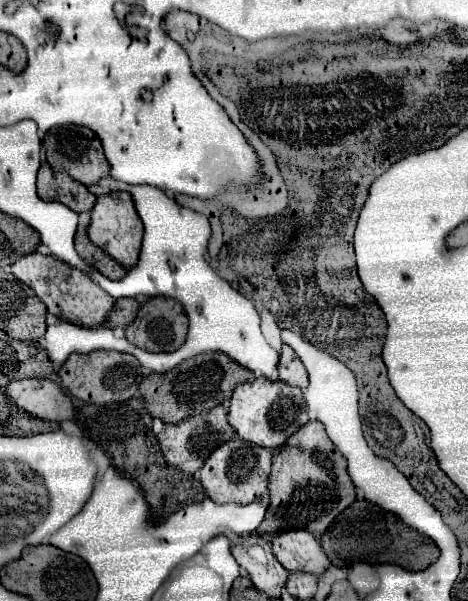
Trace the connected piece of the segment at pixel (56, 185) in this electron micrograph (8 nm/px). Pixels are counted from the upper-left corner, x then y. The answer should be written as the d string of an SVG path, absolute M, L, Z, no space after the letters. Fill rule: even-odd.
M42 162L38 172L38 196L44 202L62 202L74 212L86 212L94 206L96 196L80 182L64 172L52 172L48 162Z

